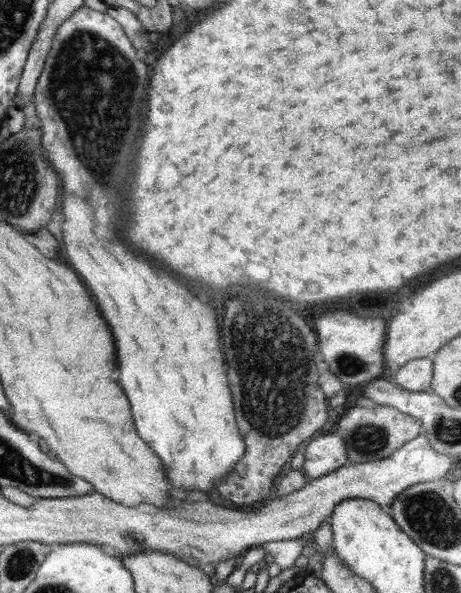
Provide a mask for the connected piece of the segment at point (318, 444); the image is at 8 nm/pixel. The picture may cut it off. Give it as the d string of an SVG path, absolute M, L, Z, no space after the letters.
M338 433L320 435L303 446L304 463L301 470L305 477L320 478L344 466L347 452L344 439Z

